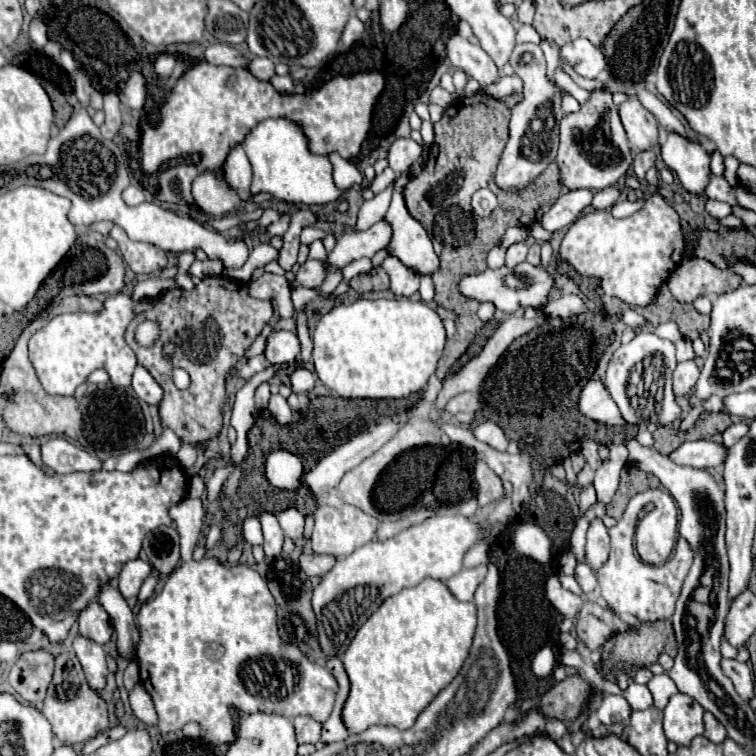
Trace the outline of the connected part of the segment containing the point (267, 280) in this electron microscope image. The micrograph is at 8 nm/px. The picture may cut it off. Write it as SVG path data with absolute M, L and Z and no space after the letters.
M266 272L262 278L258 278L256 282L250 284L250 294L254 298L272 300L278 306L281 318L275 326L276 330L296 331L294 308L292 308L292 300L290 300L290 286L284 276Z

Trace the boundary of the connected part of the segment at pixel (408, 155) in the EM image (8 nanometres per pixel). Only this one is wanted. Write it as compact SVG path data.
M402 138L402 140L396 140L390 150L388 150L388 162L390 162L390 168L400 174L400 172L406 172L422 154L422 148L418 142L414 142L412 138Z

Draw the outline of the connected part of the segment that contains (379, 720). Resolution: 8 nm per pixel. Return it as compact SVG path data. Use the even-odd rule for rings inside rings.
M424 578L418 586L388 596L360 626L342 658L350 678L350 696L342 710L346 728L356 734L374 724L412 728L418 714L460 672L476 620L476 604L456 600L442 580Z

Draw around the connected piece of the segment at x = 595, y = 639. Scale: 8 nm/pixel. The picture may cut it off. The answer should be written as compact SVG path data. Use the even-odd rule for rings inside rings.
M584 602L576 620L578 638L590 650L598 650L608 636L612 636L612 632L624 632L624 628L630 628L630 624L594 602Z

